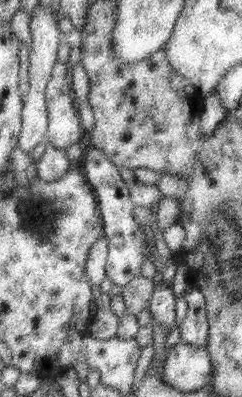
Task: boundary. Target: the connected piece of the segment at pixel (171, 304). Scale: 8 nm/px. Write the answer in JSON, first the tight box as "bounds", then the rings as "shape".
{"bounds":[149,279,178,331],"shape":[[[165,279],[155,285],[153,297],[150,301],[149,311],[157,324],[167,326],[169,331],[178,323],[176,313],[177,297],[173,293],[171,284]]]}

